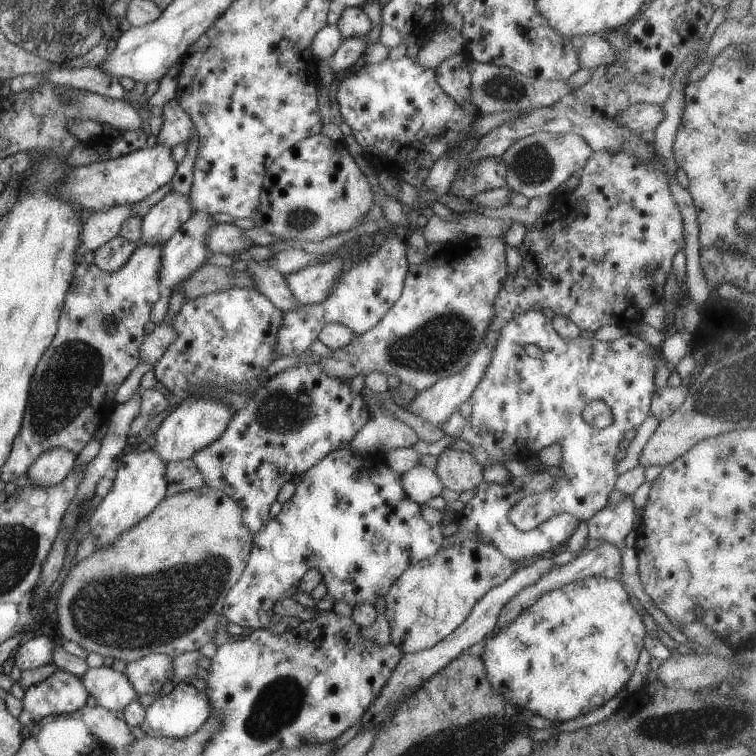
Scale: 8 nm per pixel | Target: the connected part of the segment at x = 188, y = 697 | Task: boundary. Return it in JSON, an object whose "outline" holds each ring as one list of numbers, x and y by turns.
{"outline":[[179,682,169,694,157,698,144,709,144,717,139,727,150,737,183,738,194,733,207,720,210,713,207,695,191,684]]}

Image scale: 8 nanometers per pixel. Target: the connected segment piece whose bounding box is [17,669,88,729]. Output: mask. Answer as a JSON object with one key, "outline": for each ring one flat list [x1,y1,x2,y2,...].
{"outline":[[55,669,45,680,24,690,22,710,17,720,22,727,30,729,48,714,72,716,85,704,87,696,79,677]]}

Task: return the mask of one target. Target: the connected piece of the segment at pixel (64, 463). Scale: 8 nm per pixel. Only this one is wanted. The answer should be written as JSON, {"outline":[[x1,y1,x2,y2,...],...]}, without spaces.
{"outline":[[63,447,44,450,28,466,26,474,33,485,54,485,71,470,75,460,74,452]]}

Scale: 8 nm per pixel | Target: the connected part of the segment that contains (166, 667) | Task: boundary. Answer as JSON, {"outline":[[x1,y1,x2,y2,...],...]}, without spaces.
{"outline":[[151,653,126,664,125,676,138,694,155,694,165,682,172,681,172,658]]}

